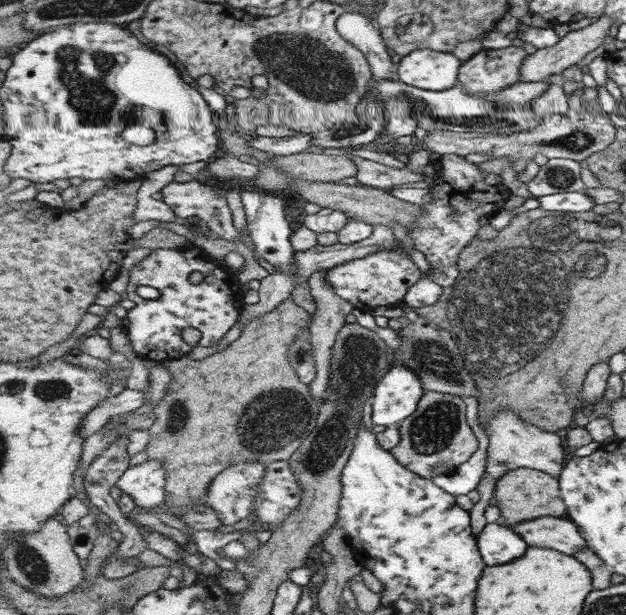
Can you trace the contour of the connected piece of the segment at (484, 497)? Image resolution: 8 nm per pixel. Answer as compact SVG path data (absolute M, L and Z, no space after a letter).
M505 409L492 416L485 433L489 437L487 473L476 488L479 500L470 510L470 522L472 522L472 532L475 537L478 537L487 524L483 512L495 496L495 488L501 476L519 468L532 468L559 478L567 463L564 456L568 449L562 446L562 438L558 434L540 428L539 425L532 424L531 421L524 420L515 410Z

